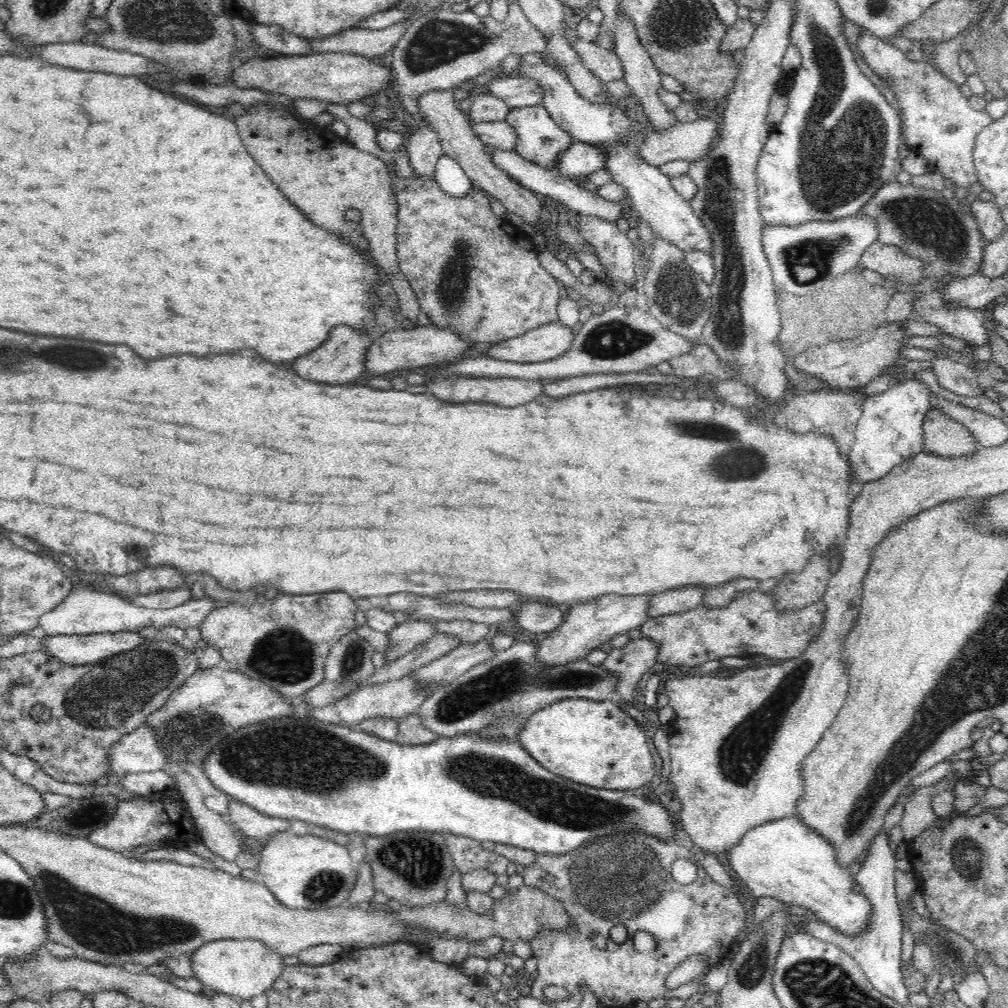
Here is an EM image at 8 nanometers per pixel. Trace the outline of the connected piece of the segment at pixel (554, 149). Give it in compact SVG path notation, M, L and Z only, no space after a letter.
M541 104L522 108L510 108L506 121L518 135L516 152L522 158L550 170L555 170L555 164L559 159L560 153L570 148L572 143L575 142L563 128L559 127L559 124L556 124L555 120L552 120L548 109Z

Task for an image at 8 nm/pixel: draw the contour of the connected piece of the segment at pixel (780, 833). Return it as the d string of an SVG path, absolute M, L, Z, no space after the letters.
M797 815L760 824L726 852L736 876L756 897L771 896L786 905L809 909L809 916L848 937L862 935L871 924L873 905L864 891L856 890L856 876L836 861L836 851Z

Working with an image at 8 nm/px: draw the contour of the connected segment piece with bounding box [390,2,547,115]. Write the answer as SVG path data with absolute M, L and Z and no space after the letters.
M513 2L508 8L508 17L502 22L490 15L482 18L470 10L453 12L444 8L422 16L408 27L390 52L390 66L397 72L397 89L406 115L419 111L417 100L426 92L466 85L486 70L500 68L502 60L510 54L521 56L547 49L545 36L529 22L519 3Z

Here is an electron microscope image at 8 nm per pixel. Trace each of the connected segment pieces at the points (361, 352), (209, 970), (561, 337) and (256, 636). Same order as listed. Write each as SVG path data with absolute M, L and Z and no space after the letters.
M336 326L338 330L334 330L328 338L328 342L324 342L324 346L320 346L318 350L310 352L308 356L296 358L292 362L292 370L302 376L304 380L316 380L316 382L324 382L324 384L352 384L356 378L362 376L365 371L365 354L368 347L372 344L370 334L360 332L351 326Z
M216 940L200 946L191 960L196 979L206 988L249 1001L272 987L285 968L283 956L258 940Z
M559 323L544 324L514 339L498 341L486 357L508 362L537 363L563 355L574 340L574 332Z
M324 592L306 595L279 593L264 603L243 607L229 604L213 609L197 626L201 638L210 646L219 648L227 668L232 672L241 672L246 676L271 686L287 700L304 694L324 681L324 665L330 649L348 632L355 630L354 616L357 603L345 592Z

